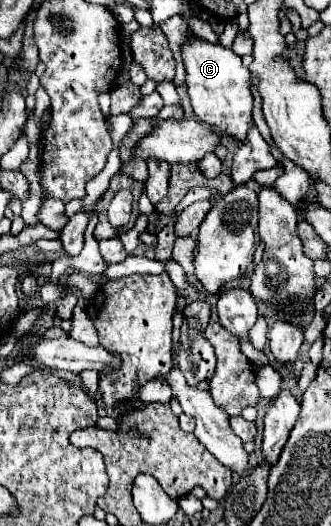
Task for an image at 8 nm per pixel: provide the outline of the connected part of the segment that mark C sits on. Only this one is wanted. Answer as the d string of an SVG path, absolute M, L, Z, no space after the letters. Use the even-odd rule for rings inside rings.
M190 38L182 48L182 58L186 64L186 84L194 114L210 128L244 142L246 130L252 126L252 92L250 70L242 64L242 58L230 48L210 44L202 38Z

